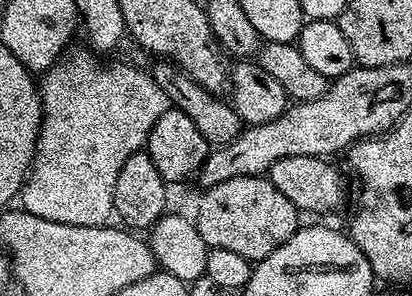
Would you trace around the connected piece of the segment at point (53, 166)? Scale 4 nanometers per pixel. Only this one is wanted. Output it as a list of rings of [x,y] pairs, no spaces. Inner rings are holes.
[[[85,50],[78,54],[66,53],[50,70],[40,75],[41,131],[37,134],[33,164],[25,177],[25,185],[21,187],[19,202],[24,210],[43,220],[76,226],[104,226],[114,213],[113,197],[119,168],[123,168],[127,156],[146,149],[155,120],[171,108],[171,103],[167,92],[155,84],[152,73],[145,71],[144,74],[121,62],[114,66],[100,66],[96,62],[98,59]]]

